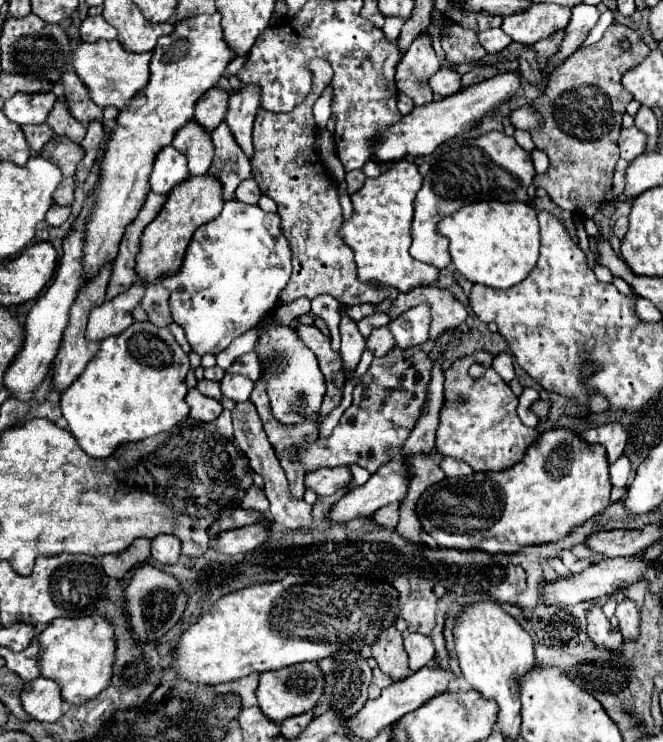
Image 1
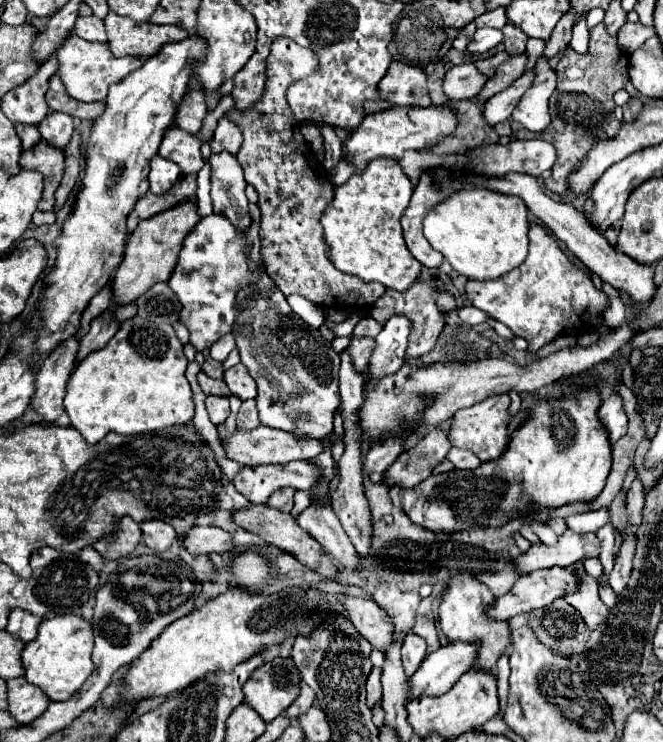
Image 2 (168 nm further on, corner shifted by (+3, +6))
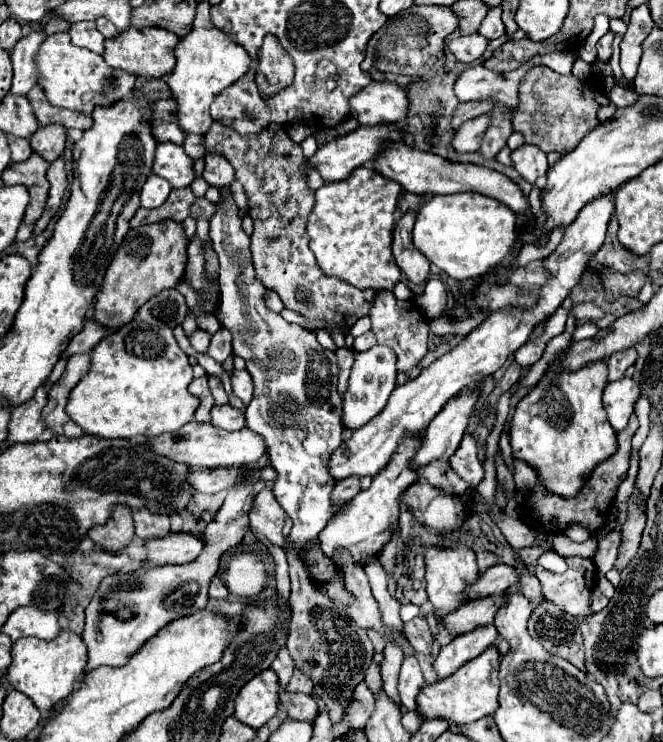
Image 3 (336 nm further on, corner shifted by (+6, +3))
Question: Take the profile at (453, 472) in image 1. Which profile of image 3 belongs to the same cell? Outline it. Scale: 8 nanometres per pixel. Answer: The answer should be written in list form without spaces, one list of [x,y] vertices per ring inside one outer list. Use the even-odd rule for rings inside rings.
[[[470,432],[464,434],[458,450],[450,456],[448,462],[450,462],[450,468],[474,488],[478,486],[478,482],[484,476],[484,468],[482,468],[480,456],[478,456],[478,442],[474,440],[474,436]]]

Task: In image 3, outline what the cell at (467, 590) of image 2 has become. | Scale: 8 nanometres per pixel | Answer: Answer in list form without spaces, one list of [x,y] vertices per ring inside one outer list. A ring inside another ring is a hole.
[[[456,544],[452,548],[442,548],[442,546],[428,546],[426,550],[426,592],[428,598],[434,606],[436,618],[442,620],[446,614],[458,610],[462,604],[466,604],[466,588],[478,580],[478,566],[476,566],[476,556],[466,548],[464,544]]]

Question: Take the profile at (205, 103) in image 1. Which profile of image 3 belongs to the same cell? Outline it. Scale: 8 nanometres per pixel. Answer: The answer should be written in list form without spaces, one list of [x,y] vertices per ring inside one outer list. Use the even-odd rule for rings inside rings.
[[[174,98],[152,104],[152,126],[152,134],[158,142],[182,144],[186,138],[186,134],[178,128],[178,120],[174,120]]]

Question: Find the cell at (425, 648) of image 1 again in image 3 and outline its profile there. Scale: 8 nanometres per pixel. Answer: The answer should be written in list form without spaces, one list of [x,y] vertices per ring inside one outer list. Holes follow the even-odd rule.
[[[406,656],[404,662],[402,662],[400,682],[398,682],[400,700],[402,700],[406,710],[416,708],[416,696],[418,696],[422,684],[424,684],[424,676],[422,676],[422,670],[420,670],[416,656]]]

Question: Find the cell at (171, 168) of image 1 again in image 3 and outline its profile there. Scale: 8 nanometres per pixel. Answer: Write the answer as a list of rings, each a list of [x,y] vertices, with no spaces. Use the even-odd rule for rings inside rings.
[[[150,174],[146,184],[142,186],[140,198],[142,198],[142,206],[144,208],[158,208],[166,202],[168,194],[170,194],[170,184],[166,184],[166,180],[162,180],[160,176]]]

